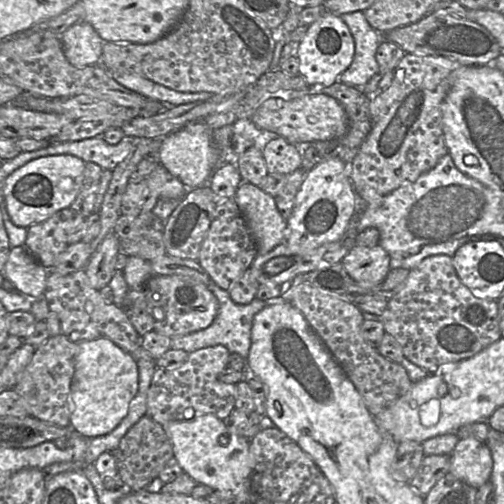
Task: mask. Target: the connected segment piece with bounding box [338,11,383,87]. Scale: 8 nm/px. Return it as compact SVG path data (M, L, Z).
M362 11L338 15L348 26L355 43L350 66L338 76L338 81L348 86L363 87L379 73L376 51L383 35L373 29Z

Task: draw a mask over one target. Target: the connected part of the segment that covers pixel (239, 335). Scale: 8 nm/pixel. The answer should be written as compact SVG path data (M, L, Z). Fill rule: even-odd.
M211 278L207 287L210 291L212 291L219 302L219 309L214 321L205 329L201 329L186 335L171 337L171 348L185 350L187 353L191 353L201 348L223 345L230 353L237 353L243 357L244 360L246 360L246 365L241 371L243 373L243 379L245 379L247 376L249 376L247 358L251 345L251 328L253 318L256 313L261 311L267 305L267 300L263 301L254 298L248 304L237 304L231 299L228 291L220 288Z

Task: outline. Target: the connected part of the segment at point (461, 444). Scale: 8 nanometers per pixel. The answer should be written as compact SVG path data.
M474 437L459 439L450 454L451 474L478 489L490 480L492 470L492 454L484 442Z

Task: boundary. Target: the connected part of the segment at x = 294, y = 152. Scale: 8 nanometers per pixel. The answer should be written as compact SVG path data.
M283 137L270 140L262 149L269 174L288 175L301 168L301 153L295 144Z

